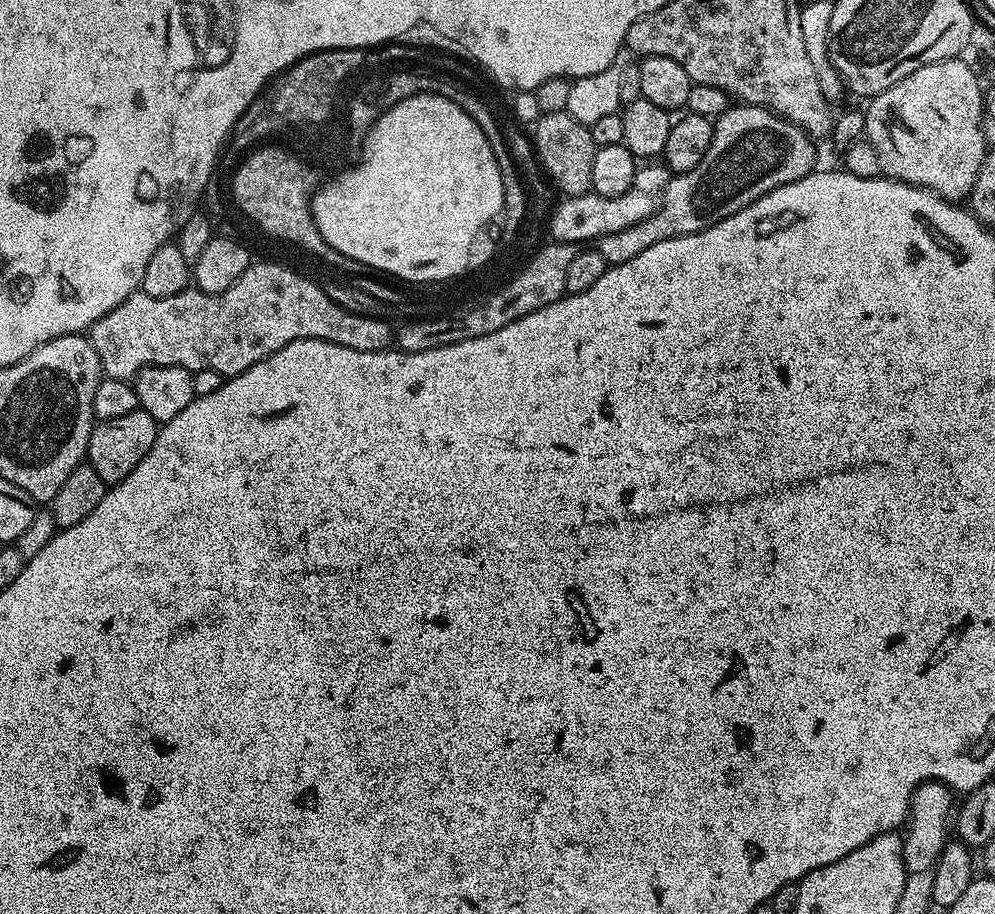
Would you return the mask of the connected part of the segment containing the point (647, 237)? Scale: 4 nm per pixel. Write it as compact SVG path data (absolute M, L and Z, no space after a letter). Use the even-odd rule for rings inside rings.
M741 103L739 106L730 106L716 117L712 129L714 138L710 142L710 150L706 150L706 158L702 158L702 162L698 162L694 170L673 175L669 179L662 206L657 208L654 214L650 214L650 218L618 234L606 234L601 238L598 242L598 250L606 258L609 266L630 262L630 258L642 254L642 250L650 250L650 246L658 242L666 242L670 238L706 230L722 222L722 218L730 218L730 214L738 214L738 210L750 206L770 190L778 186L786 186L808 175L817 167L817 145L812 137L807 136L798 125L790 123L783 116L777 116L768 108L760 108L757 104Z

